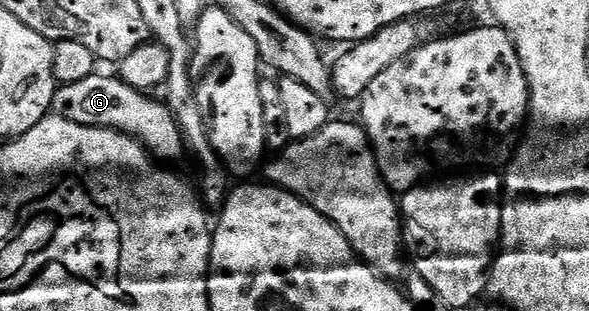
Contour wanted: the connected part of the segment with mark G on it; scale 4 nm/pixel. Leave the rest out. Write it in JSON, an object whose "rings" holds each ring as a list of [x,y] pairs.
{"rings":[[[95,73],[84,77],[84,81],[61,84],[54,93],[53,114],[76,125],[109,127],[112,131],[122,131],[138,140],[155,160],[163,164],[176,162],[182,154],[185,156],[188,148],[182,130],[165,102],[153,94],[132,89],[132,85],[110,75]]]}

